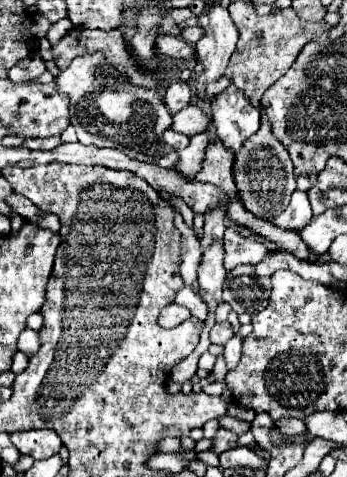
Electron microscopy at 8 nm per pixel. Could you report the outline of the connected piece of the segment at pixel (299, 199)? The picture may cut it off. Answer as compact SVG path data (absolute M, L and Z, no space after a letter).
M296 190L292 194L292 202L288 204L288 208L276 218L272 218L270 222L286 230L300 230L300 226L306 226L310 220L312 220L312 208L310 208L308 196L306 192Z

